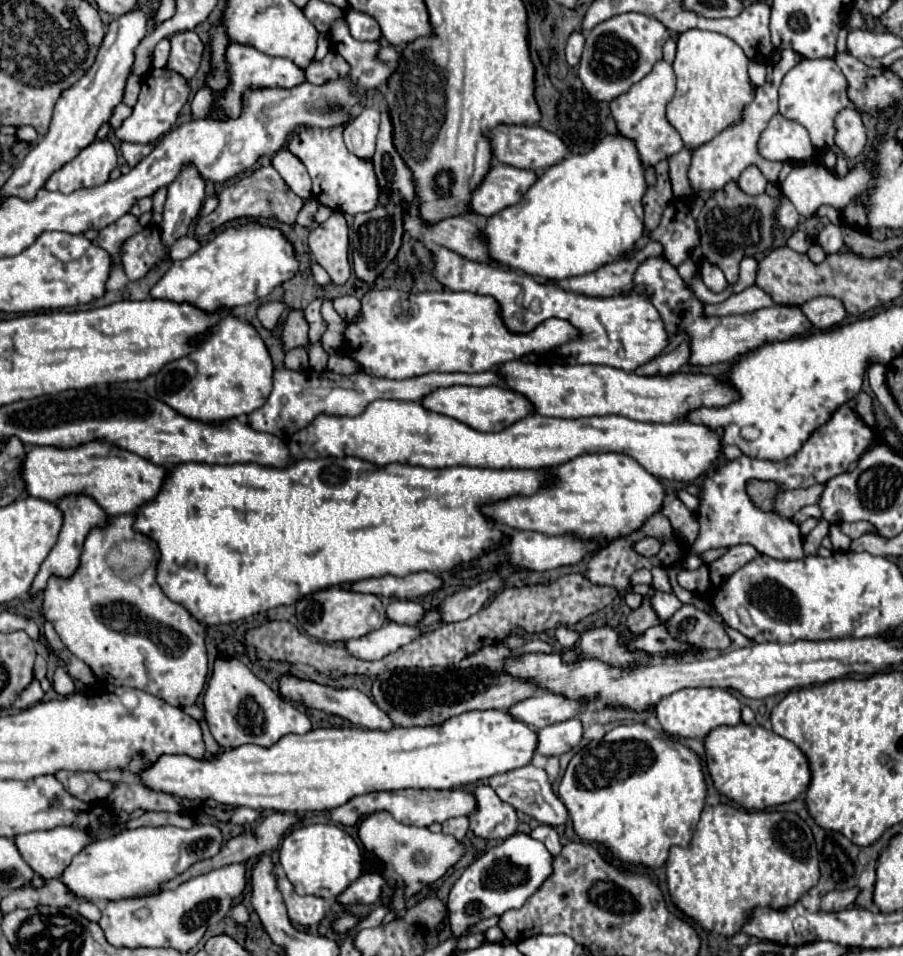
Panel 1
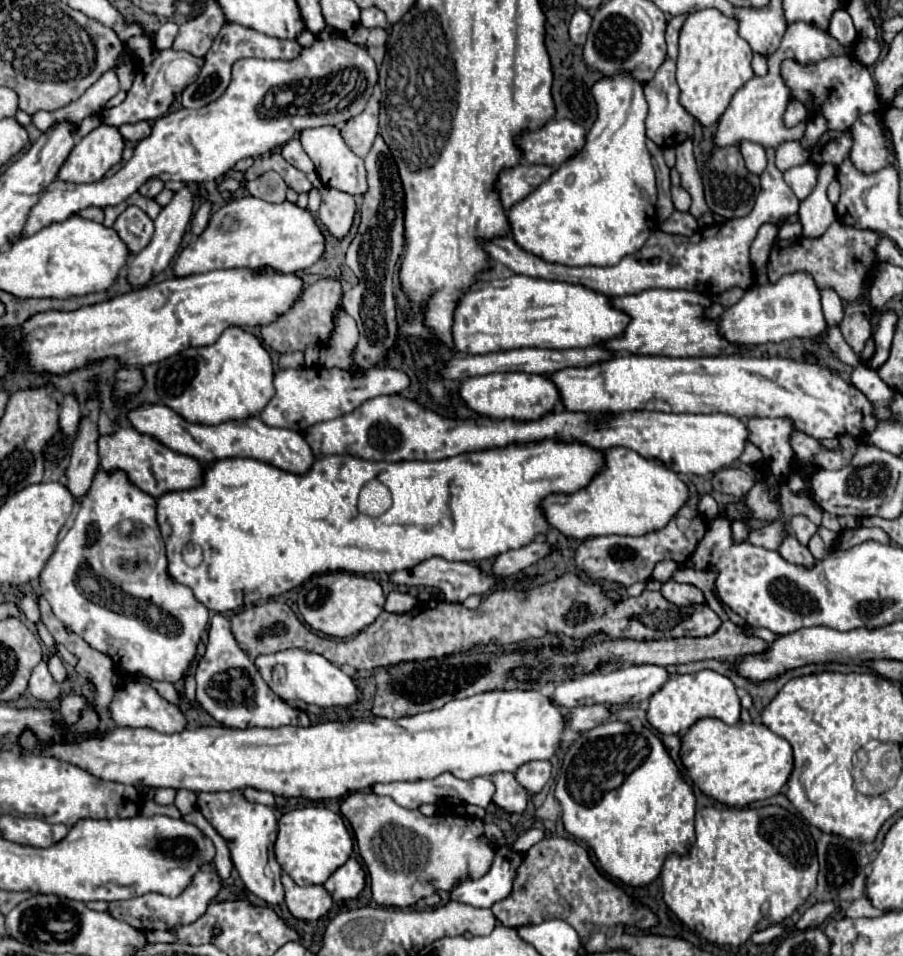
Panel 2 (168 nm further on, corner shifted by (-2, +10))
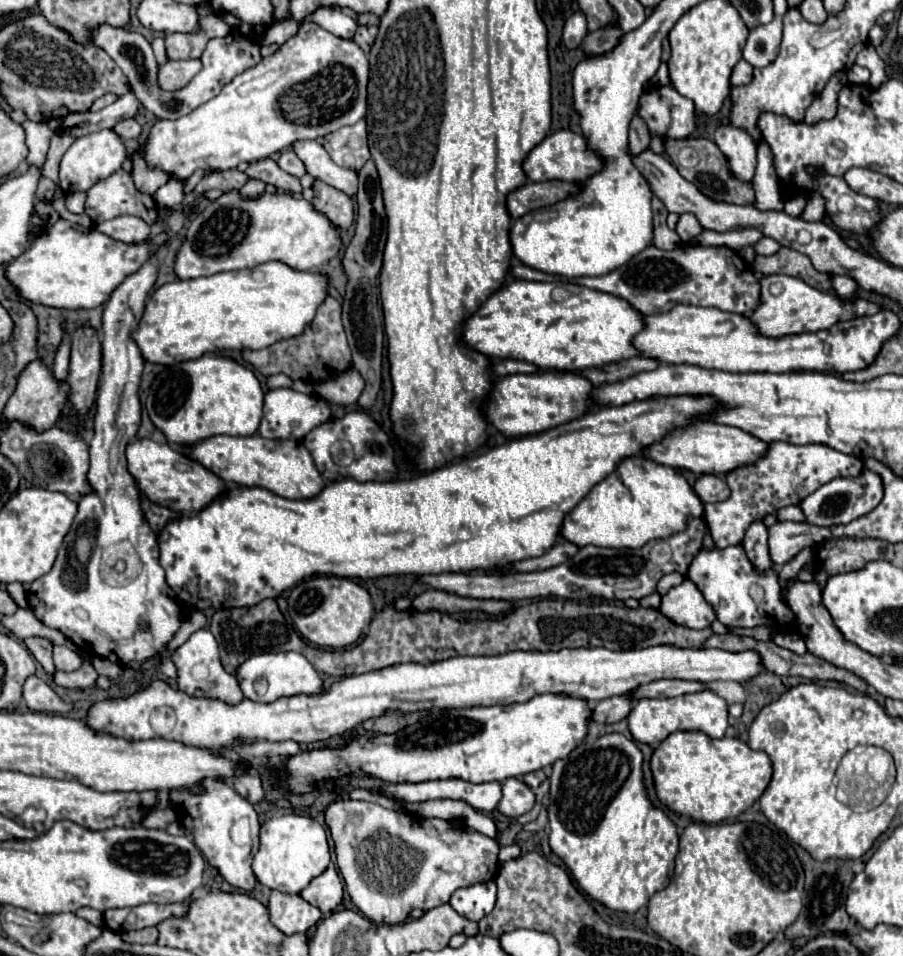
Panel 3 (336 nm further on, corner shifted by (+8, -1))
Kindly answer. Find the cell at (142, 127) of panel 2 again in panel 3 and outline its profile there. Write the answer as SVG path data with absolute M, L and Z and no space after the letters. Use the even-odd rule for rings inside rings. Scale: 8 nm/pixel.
M128 118L128 120L120 120L120 124L116 124L114 132L118 136L122 136L124 140L130 140L130 138L138 138L140 136L140 124L136 118Z

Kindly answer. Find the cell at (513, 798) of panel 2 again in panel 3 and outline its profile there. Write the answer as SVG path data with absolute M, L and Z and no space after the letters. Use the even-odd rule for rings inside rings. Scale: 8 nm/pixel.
M508 778L506 782L502 782L502 800L498 804L498 810L504 816L512 816L512 818L522 816L532 810L534 802L536 802L536 796L532 788L524 784L524 780Z

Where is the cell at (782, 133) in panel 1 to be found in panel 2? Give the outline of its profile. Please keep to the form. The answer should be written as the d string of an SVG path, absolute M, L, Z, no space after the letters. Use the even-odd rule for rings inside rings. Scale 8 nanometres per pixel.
M792 101L788 107L786 107L786 113L784 113L784 125L786 127L794 127L802 121L808 121L808 113L806 113L806 107L798 101Z

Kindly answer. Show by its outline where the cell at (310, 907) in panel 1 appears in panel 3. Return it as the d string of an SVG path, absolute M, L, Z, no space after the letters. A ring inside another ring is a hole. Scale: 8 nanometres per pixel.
M272 890L268 910L272 924L286 936L306 932L322 918L322 912L302 900L298 894L282 894L278 890Z

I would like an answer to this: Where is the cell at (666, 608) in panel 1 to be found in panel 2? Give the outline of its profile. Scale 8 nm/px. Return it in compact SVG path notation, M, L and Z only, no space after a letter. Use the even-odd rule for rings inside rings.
M666 581L662 583L662 595L676 603L676 605L692 605L692 603L704 603L704 595L700 589L692 587L692 585L682 585L676 581Z

